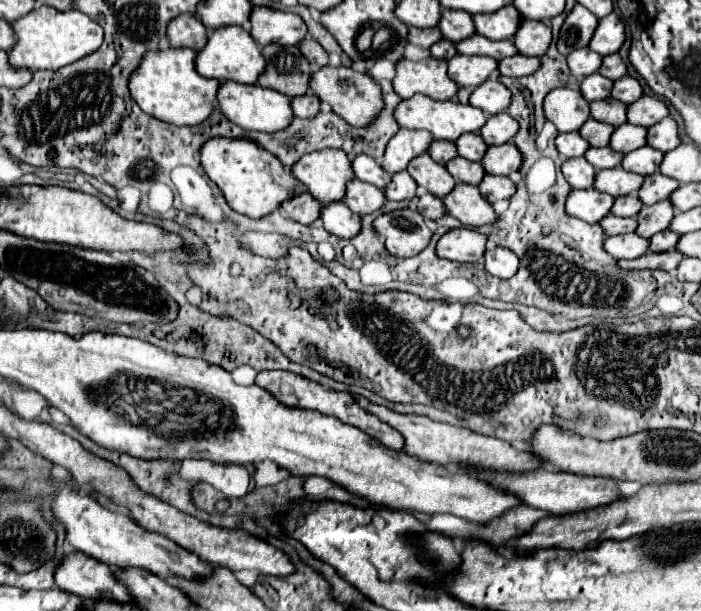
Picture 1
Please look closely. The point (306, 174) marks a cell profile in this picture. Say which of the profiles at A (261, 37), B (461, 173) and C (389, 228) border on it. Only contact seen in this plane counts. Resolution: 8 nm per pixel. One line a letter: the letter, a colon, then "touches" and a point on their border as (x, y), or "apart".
A: apart
B: apart
C: apart

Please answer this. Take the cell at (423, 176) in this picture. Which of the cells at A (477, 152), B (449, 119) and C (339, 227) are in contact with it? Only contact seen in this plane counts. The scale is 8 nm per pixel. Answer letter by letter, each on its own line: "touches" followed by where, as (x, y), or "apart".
A: apart
B: apart
C: apart

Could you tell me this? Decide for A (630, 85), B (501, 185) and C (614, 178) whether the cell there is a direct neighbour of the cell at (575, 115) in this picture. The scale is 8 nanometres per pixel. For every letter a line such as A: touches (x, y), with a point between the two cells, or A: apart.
A: apart
B: apart
C: apart

